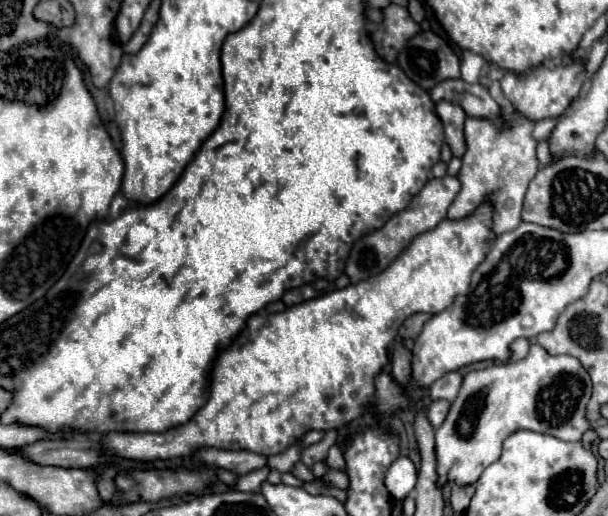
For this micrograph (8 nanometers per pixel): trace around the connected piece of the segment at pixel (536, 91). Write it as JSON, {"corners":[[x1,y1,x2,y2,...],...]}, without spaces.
{"corners":[[573,60,569,66,559,64,555,68,547,68,541,64,537,68,531,68,531,72,525,72,525,74,505,72,505,76,501,78,501,86,503,86,503,94,509,98,513,108,525,118,537,122,545,118,561,116,567,110,567,106,579,96,585,74,587,74,585,62,581,60]]}

